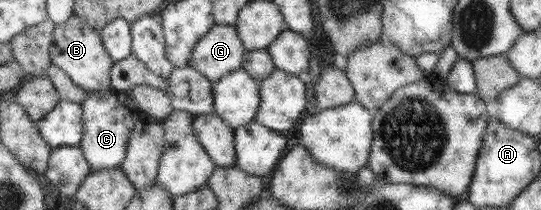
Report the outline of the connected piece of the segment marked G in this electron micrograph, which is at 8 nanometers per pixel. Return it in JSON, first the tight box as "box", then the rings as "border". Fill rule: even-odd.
{"box":[186,23,245,84],"border":[[[215,23],[195,45],[186,65],[202,73],[214,84],[226,73],[242,69],[245,53],[234,26]]]}

